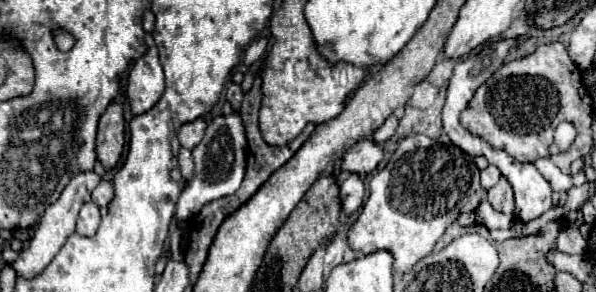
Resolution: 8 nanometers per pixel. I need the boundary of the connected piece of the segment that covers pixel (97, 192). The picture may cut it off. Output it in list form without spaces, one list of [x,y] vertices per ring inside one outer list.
[[[100,181],[98,187],[92,191],[92,201],[100,207],[100,209],[106,209],[108,203],[114,199],[114,187],[110,181]]]

